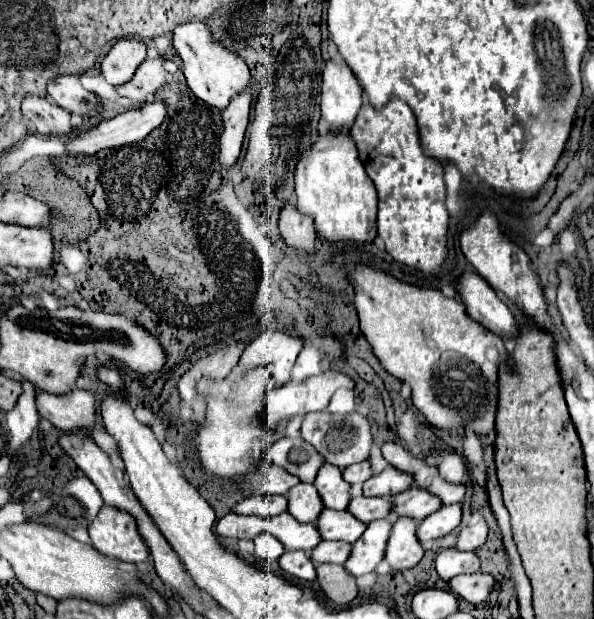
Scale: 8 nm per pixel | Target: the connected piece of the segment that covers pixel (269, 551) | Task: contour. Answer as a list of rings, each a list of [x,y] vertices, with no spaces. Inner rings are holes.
[[[270,532],[256,536],[254,544],[256,544],[256,556],[262,560],[278,560],[284,554],[284,546]]]

